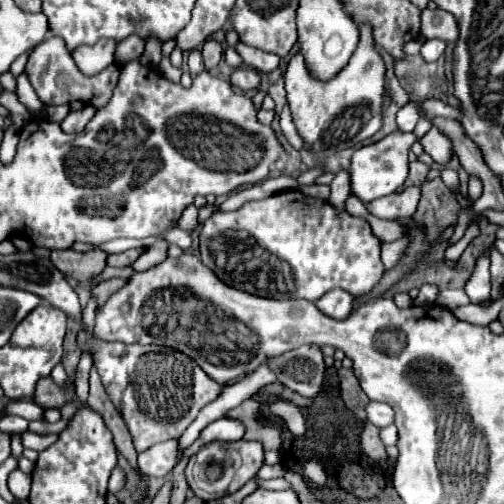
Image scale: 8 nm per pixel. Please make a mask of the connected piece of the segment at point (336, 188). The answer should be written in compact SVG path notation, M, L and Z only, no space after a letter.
M339 171L331 183L331 195L329 195L329 203L337 209L337 211L345 211L345 201L349 199L351 189L349 189L349 173L347 171Z

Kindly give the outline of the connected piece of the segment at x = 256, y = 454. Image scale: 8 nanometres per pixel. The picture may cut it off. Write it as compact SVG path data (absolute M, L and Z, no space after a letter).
M241 439L237 445L239 445L239 453L243 457L243 463L241 463L241 467L237 469L237 473L233 477L233 483L231 483L233 493L237 489L241 489L249 479L253 479L257 475L257 471L263 467L263 461L265 461L261 441L245 441L245 439Z

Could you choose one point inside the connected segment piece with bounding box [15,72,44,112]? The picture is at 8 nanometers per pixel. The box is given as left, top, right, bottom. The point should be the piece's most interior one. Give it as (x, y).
(26, 95)

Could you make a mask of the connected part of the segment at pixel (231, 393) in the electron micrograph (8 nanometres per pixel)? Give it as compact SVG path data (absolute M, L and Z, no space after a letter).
M263 363L257 371L245 375L241 381L237 381L237 383L233 383L233 385L225 385L223 391L221 391L221 395L219 395L213 403L209 403L205 409L201 409L199 415L197 415L197 419L195 419L195 421L185 429L185 433L179 437L179 455L177 455L179 461L181 461L181 457L183 457L183 451L199 437L199 433L201 433L209 423L213 423L213 421L217 421L217 419L221 419L221 417L227 417L227 413L229 413L231 409L235 409L235 407L241 405L243 401L251 399L259 389L263 389L265 385L275 383L275 381L277 381L277 375L273 373L273 369L271 369L267 363Z

